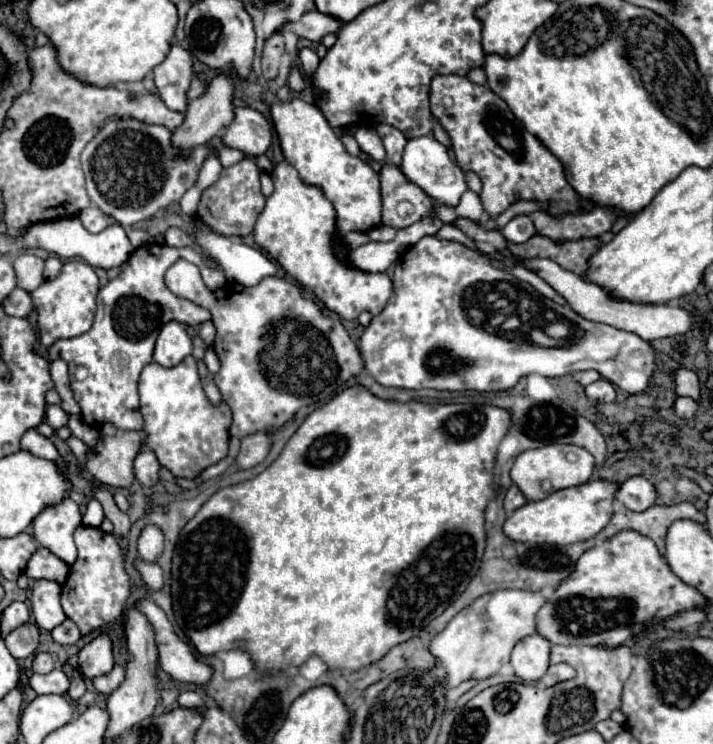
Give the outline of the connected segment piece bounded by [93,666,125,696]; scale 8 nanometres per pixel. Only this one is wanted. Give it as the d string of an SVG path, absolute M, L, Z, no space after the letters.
M115 666L109 674L105 674L105 676L101 676L101 678L95 678L93 680L93 686L95 686L95 690L99 692L99 694L111 694L121 682L125 680L125 670L121 668L121 666Z

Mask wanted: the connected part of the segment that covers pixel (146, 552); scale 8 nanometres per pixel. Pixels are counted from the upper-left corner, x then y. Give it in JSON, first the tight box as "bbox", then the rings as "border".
{"bbox":[139,526,163,562],"border":[[[147,526],[139,536],[139,554],[145,562],[155,562],[163,552],[163,532],[157,526]]]}

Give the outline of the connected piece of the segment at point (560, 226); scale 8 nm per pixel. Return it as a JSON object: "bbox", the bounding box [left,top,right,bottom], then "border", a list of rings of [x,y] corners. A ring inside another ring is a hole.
{"bbox":[533,208,615,244],"border":[[[593,208],[587,214],[565,214],[561,218],[551,218],[547,212],[537,210],[533,216],[537,234],[561,244],[567,240],[595,238],[611,230],[615,214],[611,208]]]}

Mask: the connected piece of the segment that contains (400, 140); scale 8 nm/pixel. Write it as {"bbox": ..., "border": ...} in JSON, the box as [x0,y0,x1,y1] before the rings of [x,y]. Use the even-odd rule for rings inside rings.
{"bbox":[377,124,407,166],"border":[[[379,124],[377,126],[377,134],[381,136],[385,150],[387,150],[387,160],[393,166],[401,166],[401,156],[403,156],[403,148],[407,144],[407,138],[393,126],[389,124]]]}

